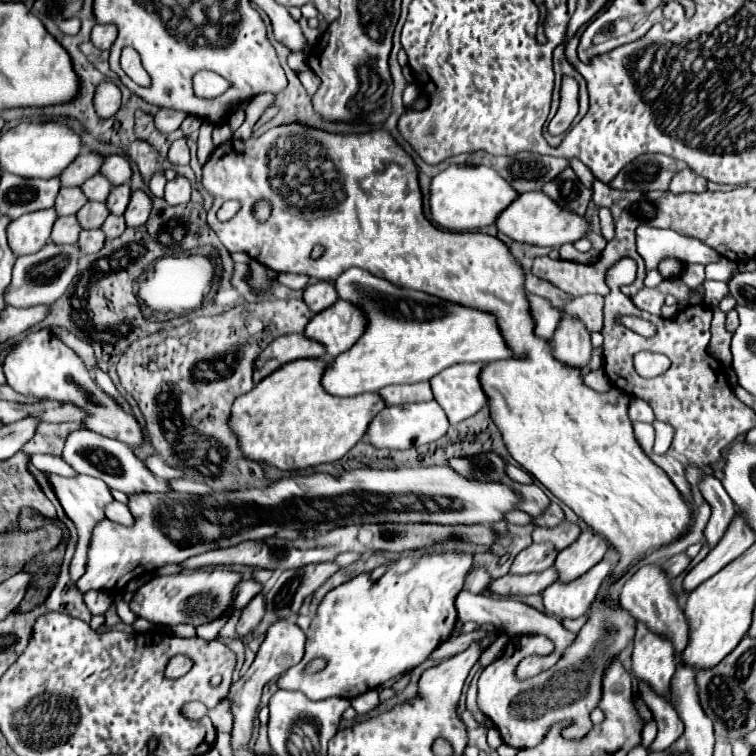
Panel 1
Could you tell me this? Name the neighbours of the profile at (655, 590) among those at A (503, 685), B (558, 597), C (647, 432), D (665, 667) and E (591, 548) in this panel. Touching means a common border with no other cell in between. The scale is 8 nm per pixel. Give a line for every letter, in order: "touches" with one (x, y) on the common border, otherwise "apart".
A: touches (626, 611)
B: apart
C: apart
D: touches (658, 634)
E: apart

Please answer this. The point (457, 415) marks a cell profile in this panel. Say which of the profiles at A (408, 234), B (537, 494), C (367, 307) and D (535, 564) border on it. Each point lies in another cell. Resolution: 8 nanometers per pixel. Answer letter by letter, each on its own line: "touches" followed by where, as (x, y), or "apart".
A: touches (481, 386)
B: apart
C: touches (453, 365)
D: apart

